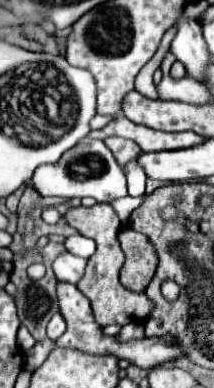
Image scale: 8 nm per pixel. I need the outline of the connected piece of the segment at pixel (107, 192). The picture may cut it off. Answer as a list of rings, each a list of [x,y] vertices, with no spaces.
[[[89,137],[79,141],[75,149],[63,153],[63,157],[55,165],[41,165],[39,169],[35,169],[31,181],[41,197],[93,197],[99,203],[111,203],[115,199],[127,197],[127,179],[113,153],[103,141],[95,141]]]

